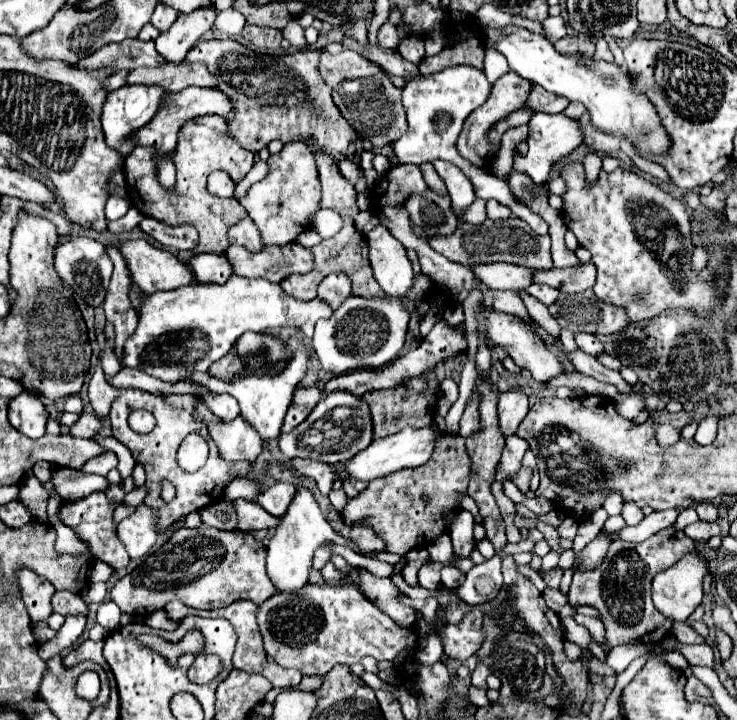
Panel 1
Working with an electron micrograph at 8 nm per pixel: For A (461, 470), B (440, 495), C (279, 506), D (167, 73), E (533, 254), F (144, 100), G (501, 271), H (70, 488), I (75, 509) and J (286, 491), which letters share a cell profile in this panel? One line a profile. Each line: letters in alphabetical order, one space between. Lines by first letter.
A B
C J
D
E
F
G
H
I

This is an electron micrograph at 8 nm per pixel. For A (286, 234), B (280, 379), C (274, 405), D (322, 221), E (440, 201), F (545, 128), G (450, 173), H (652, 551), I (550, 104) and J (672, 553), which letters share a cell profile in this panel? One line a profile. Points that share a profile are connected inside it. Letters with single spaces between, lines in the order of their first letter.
A
B C
D
E
F
G
H J
I

